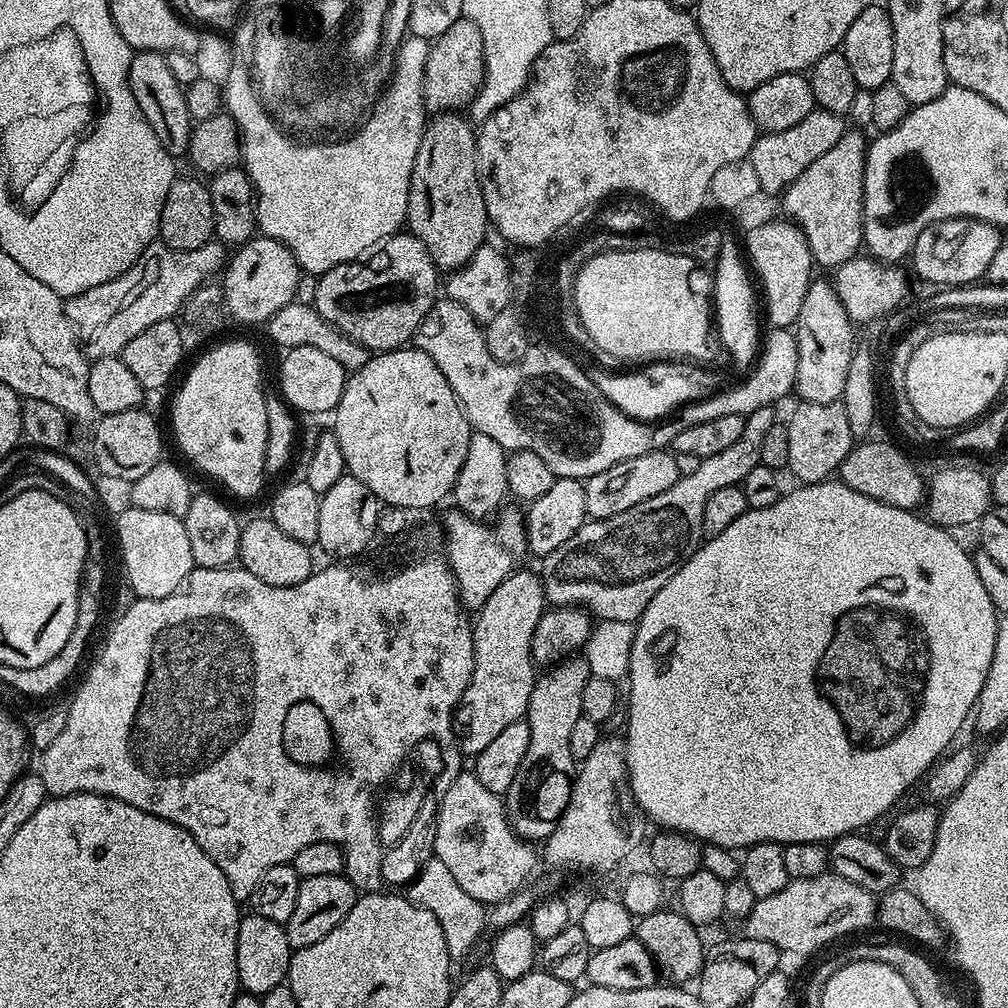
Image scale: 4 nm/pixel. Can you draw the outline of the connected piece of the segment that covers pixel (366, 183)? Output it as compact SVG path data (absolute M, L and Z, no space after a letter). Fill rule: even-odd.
M411 34L404 37L392 71L399 82L384 97L384 103L376 109L368 127L351 143L341 144L340 148L313 148L310 142L299 142L296 146L289 144L269 124L268 112L257 95L257 89L243 71L232 70L222 81L222 108L240 132L242 169L255 192L255 227L263 235L282 242L282 246L286 246L300 263L301 273L319 278L334 266L359 260L388 236L397 235L405 227L414 158L418 158L418 146L426 127L424 71L429 47L427 40Z

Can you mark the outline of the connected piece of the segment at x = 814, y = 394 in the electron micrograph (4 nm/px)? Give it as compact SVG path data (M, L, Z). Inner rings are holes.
M820 278L813 279L812 283L808 285L806 290L806 298L802 302L802 310L798 314L794 325L794 335L796 338L796 345L798 346L798 374L796 375L796 387L794 389L795 395L800 395L799 399L806 404L813 404L814 402L822 402L823 404L837 403L844 395L844 387L846 386L846 370L850 370L850 358L854 351L854 343L852 344L852 331L854 331L854 325L852 319L846 314L846 310L842 306L842 302L838 298L836 293L835 283L829 282L828 284Z

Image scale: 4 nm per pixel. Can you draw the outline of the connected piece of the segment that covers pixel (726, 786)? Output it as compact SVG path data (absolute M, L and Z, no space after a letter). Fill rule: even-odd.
M829 478L821 484L806 484L796 486L793 492L785 491L774 506L765 508L749 508L731 524L722 530L722 534L709 536L701 543L690 559L684 563L650 598L650 606L640 615L639 620L635 621L634 642L630 650L630 666L626 677L628 684L628 736L626 735L626 751L628 754L628 785L632 788L634 798L640 804L640 811L653 825L659 826L664 830L674 832L685 832L688 836L695 836L697 840L704 844L717 844L723 848L733 850L743 850L752 844L762 842L774 842L775 844L793 844L794 842L831 842L840 836L859 833L867 824L872 824L883 812L888 812L900 800L900 795L915 782L916 779L923 777L953 747L952 739L964 728L964 723L969 723L972 709L976 707L978 694L982 694L982 682L986 682L986 674L990 670L990 662L994 658L994 644L1000 625L998 613L994 602L990 602L990 594L986 594L986 589L978 579L975 559L967 552L962 550L950 538L947 530L933 524L931 520L915 511L906 508L895 508L886 506L874 498L866 498L858 490L849 490L838 478Z

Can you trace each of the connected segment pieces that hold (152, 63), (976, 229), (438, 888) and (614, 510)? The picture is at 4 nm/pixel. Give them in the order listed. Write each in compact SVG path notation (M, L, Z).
M136 52L130 62L128 71L130 90L138 102L138 110L150 122L150 130L158 134L158 142L173 158L180 158L187 153L190 134L194 127L194 121L190 110L186 110L186 98L184 97L185 85L174 78L170 66L166 66L166 55L162 52Z
M959 216L926 226L926 230L918 234L918 242L912 248L910 261L916 267L917 274L936 284L934 286L973 285L987 277L990 262L994 262L994 254L998 254L1001 243L1002 232L996 225Z
M425 859L420 872L407 885L406 895L411 904L430 910L430 914L434 914L434 918L440 920L442 934L446 934L448 957L454 962L460 962L460 959L475 946L480 934L486 930L485 905L470 898L470 894L466 894L462 886L458 886L458 878L454 878L449 868L438 859Z
M671 451L651 452L638 458L626 458L626 462L618 462L618 466L610 466L610 470L602 470L602 474L594 474L584 481L586 510L591 519L605 520L614 514L622 514L622 510L630 510L630 506L638 506L638 502L646 502L646 498L654 498L654 494L662 494L662 490L670 490L670 486L674 486L674 482L678 482L680 477L678 462Z

